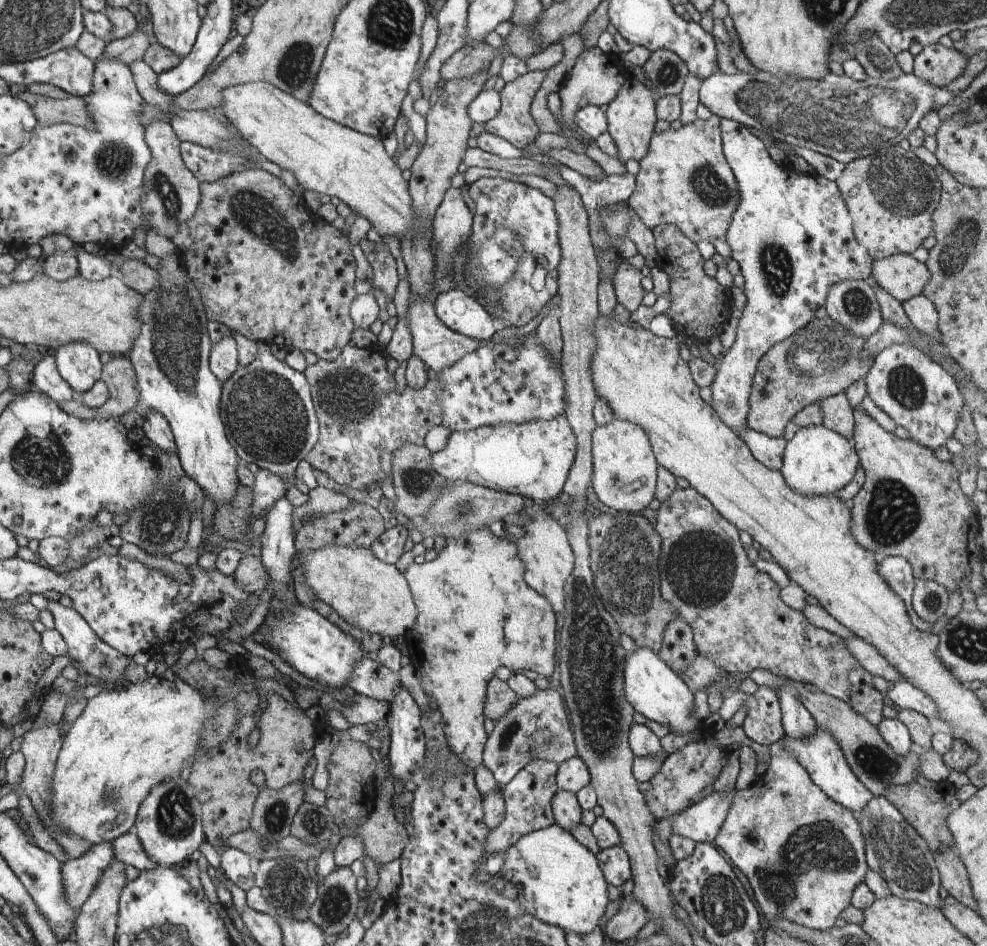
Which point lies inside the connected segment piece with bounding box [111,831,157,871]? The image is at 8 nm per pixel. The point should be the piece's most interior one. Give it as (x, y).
(127, 849)

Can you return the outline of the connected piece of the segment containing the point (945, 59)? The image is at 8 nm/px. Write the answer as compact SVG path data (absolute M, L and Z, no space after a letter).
M940 43L925 46L914 57L913 73L930 82L932 86L946 88L960 74L970 68L969 59L956 49L948 48Z

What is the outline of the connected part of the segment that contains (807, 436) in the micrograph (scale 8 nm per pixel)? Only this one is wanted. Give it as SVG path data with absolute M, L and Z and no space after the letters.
M819 424L800 427L794 437L787 441L780 472L786 480L786 484L794 492L804 494L804 496L828 496L842 490L854 478L858 464L859 458L856 454L854 441L844 438L842 434L830 430L823 424Z

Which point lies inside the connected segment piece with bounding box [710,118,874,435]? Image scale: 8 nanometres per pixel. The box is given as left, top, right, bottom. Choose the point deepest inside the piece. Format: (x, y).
(792, 236)

